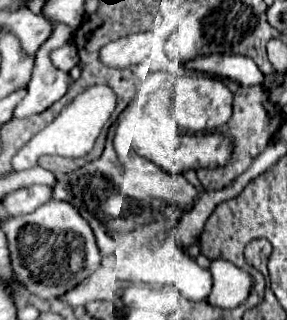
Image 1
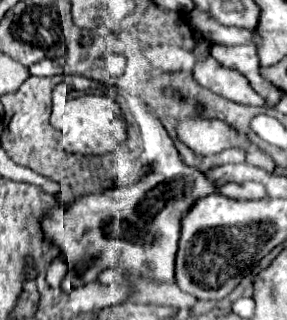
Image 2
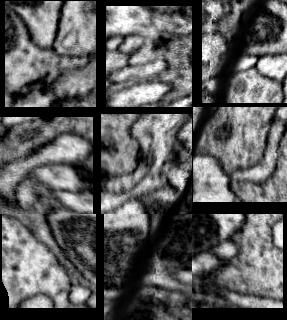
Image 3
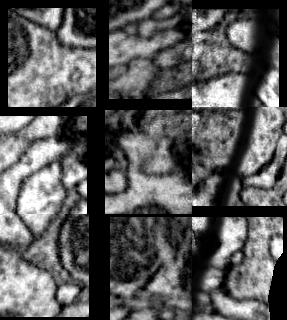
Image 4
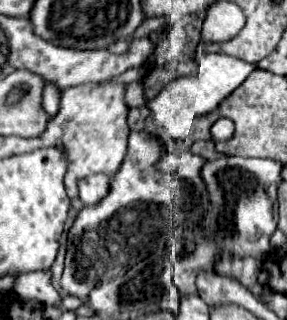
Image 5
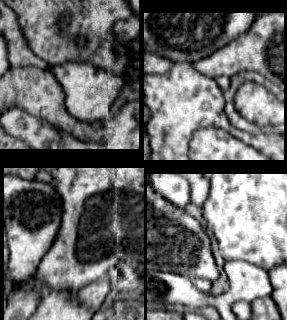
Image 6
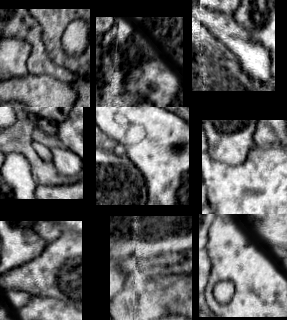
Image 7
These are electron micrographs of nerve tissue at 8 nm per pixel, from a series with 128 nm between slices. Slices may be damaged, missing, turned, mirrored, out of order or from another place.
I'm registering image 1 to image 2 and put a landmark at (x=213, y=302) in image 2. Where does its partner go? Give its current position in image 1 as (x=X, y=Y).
(x=71, y=303)

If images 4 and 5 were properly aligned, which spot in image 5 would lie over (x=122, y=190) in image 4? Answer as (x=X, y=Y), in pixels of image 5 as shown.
(x=87, y=199)

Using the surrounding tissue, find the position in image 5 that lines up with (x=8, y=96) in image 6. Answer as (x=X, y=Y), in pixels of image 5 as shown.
(x=275, y=95)

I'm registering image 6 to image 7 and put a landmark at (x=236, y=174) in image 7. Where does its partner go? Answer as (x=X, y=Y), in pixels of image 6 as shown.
(x=29, y=281)

